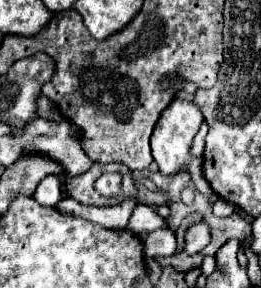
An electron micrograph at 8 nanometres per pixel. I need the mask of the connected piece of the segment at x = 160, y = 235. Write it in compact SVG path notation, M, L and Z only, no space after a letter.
M161 228L149 234L143 246L145 258L161 258L161 256L173 256L175 254L175 234L169 228Z

